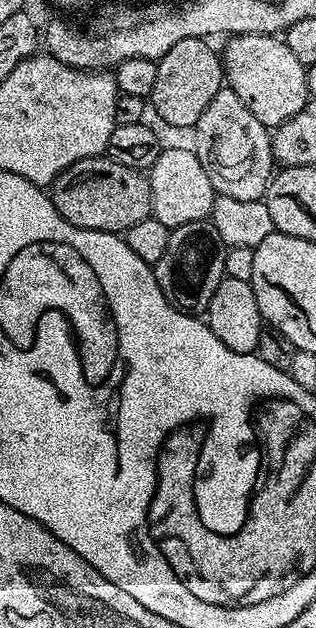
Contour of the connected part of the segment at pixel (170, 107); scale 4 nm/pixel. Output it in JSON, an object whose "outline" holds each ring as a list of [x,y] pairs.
{"outline":[[[193,37],[186,41],[178,41],[170,53],[162,56],[156,65],[158,77],[154,80],[154,89],[150,96],[150,107],[164,123],[172,127],[195,128],[198,117],[214,101],[214,93],[225,86],[226,76],[221,56],[211,47],[204,37]]]}

